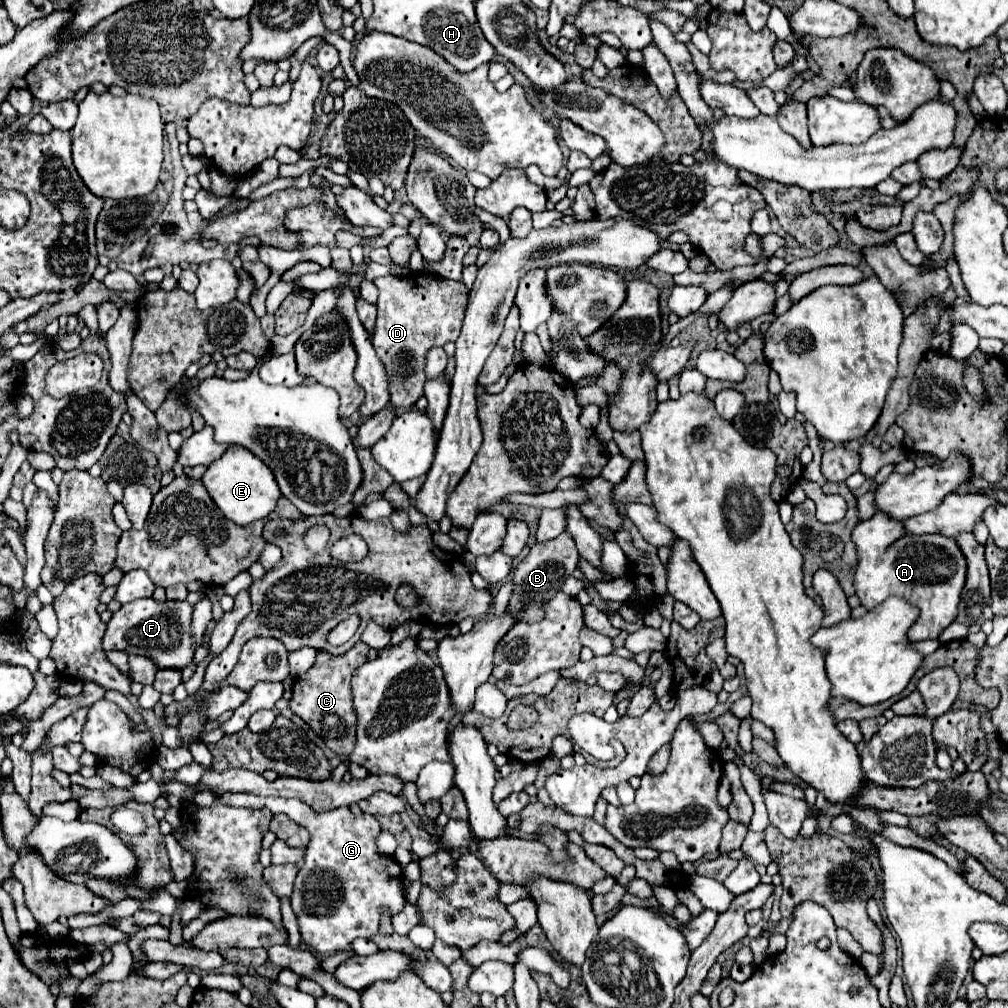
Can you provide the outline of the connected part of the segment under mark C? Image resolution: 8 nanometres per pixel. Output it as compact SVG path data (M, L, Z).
M356 643L348 653L344 655L330 655L320 651L316 655L316 663L310 667L310 671L306 671L304 675L300 675L294 683L292 689L292 699L290 699L290 709L302 717L314 733L318 733L326 747L330 747L334 753L338 755L350 755L350 751L354 749L354 731L356 731L356 715L354 715L354 701L352 701L352 687L350 687L350 679L354 675L354 671L366 663L374 659L374 649L368 647L366 643Z

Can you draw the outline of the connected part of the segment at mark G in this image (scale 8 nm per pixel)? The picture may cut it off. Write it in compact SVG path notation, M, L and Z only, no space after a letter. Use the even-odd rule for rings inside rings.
M226 793L220 797L232 807L268 807L274 815L286 813L294 823L304 826L310 835L304 855L304 867L298 871L292 909L298 917L302 941L318 953L346 951L358 937L372 937L378 933L380 917L386 909L388 915L398 915L404 909L404 873L398 861L384 855L376 847L380 823L374 815L354 815L348 807L338 807L326 813L316 813L300 799L260 797ZM313 830L322 830L313 836Z

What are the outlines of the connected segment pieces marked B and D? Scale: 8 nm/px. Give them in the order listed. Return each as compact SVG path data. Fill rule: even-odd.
M566 531L556 539L536 543L530 549L530 553L526 555L526 559L522 563L518 563L518 567L514 569L514 577L512 577L514 591L512 591L508 609L516 615L516 619L530 621L530 623L540 621L544 615L544 611L542 611L544 603L562 589L566 577L570 577L574 573L574 569L578 567L578 559L580 559L580 555L576 551L576 543Z
M410 273L406 277L384 275L376 277L374 285L380 295L376 301L378 319L372 343L390 377L390 403L406 409L424 395L424 359L428 349L458 339L468 291L462 281L442 279L430 273Z

